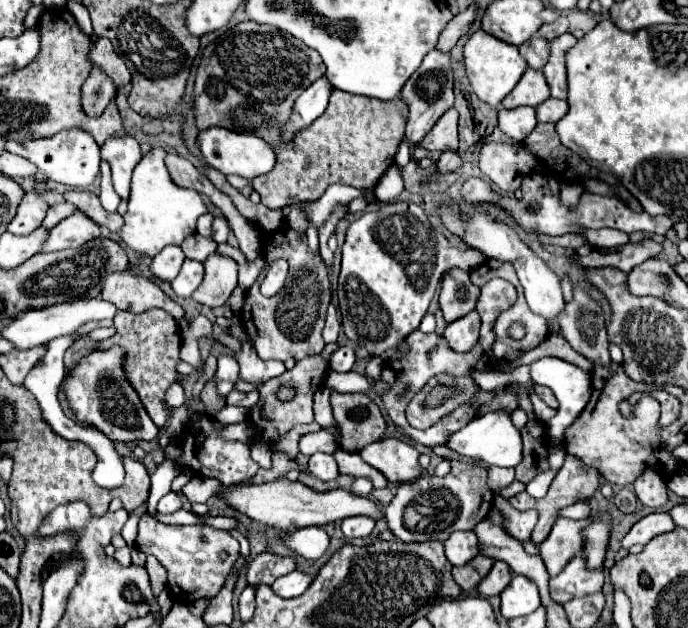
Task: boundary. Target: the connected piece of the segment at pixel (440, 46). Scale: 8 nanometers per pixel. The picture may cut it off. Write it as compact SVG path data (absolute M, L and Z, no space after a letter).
M468 6L468 10L456 14L450 20L450 24L444 28L444 32L440 34L440 40L436 44L436 50L450 52L452 46L458 42L458 38L468 32L468 28L470 28L472 22L474 22L474 6Z

